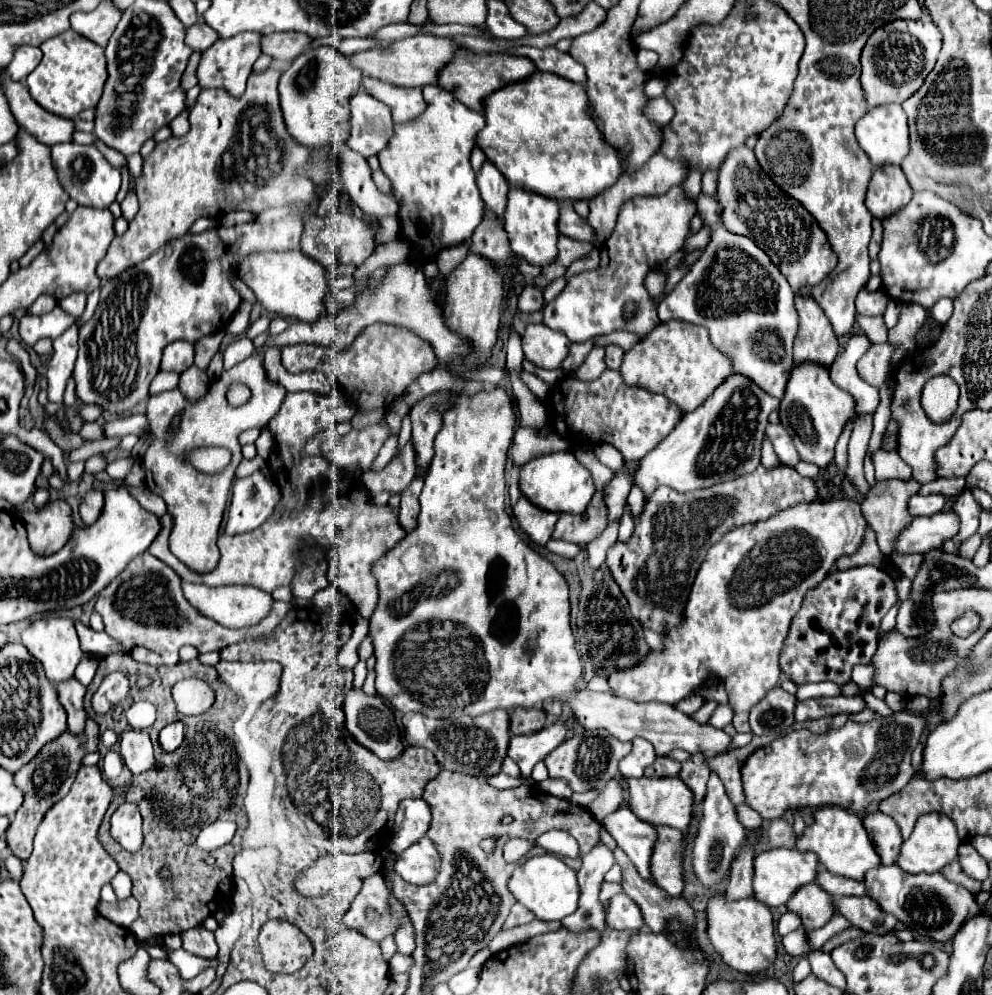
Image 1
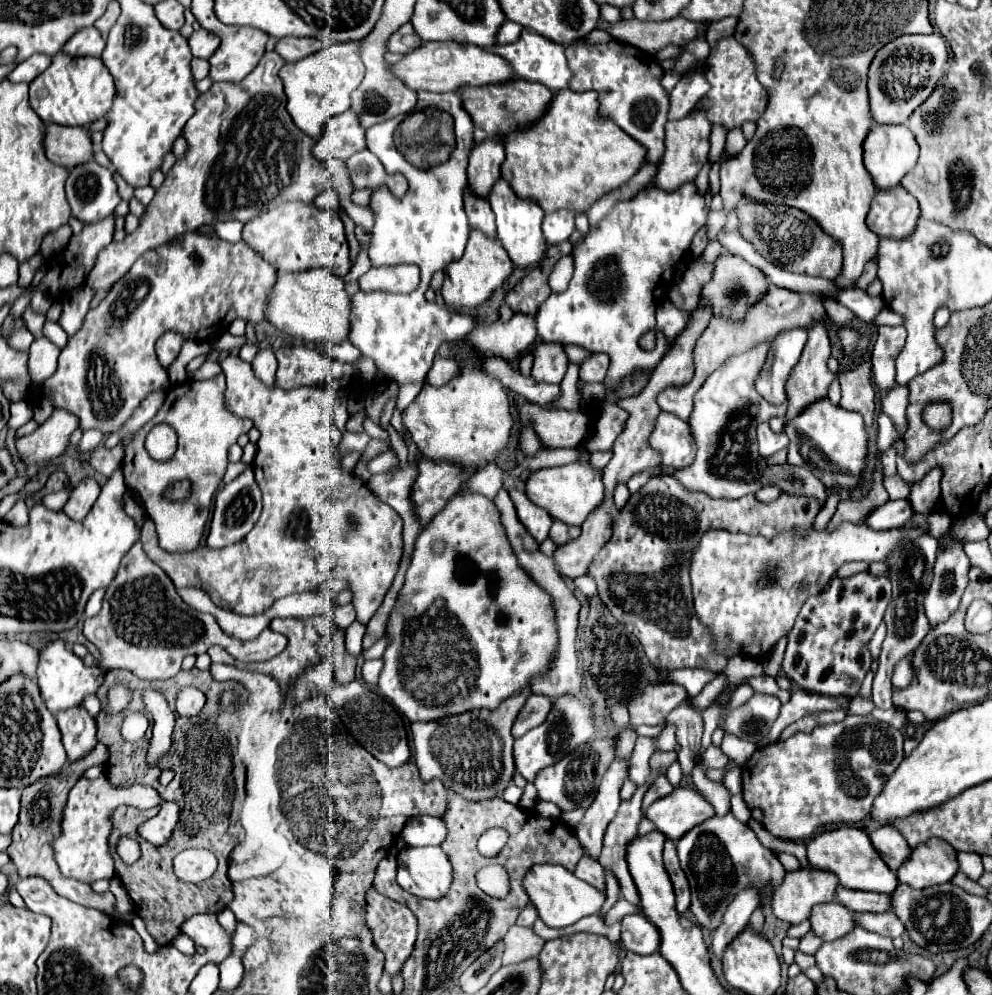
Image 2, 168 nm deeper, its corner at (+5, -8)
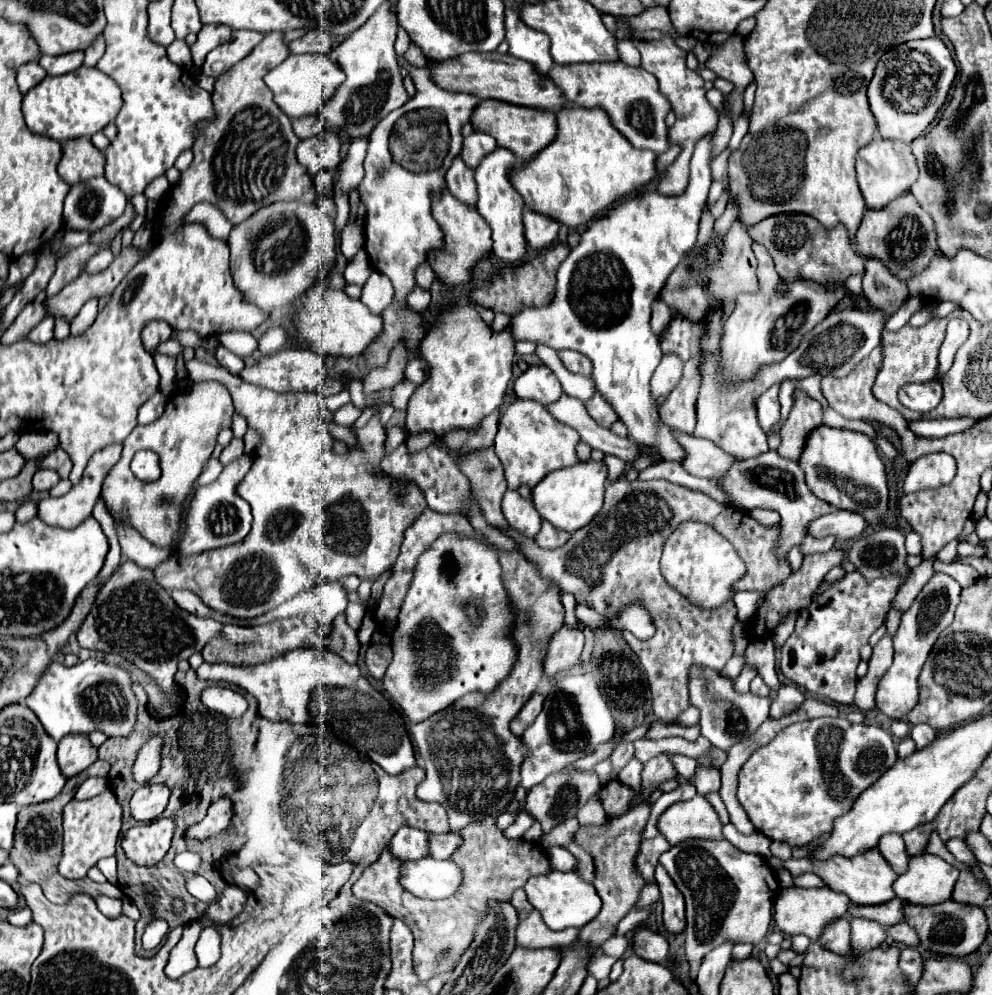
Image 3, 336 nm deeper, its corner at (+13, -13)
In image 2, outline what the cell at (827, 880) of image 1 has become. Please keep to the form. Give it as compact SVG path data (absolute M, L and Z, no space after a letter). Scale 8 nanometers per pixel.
M838 887L836 901L856 913L884 913L892 909L892 895L854 891L846 887Z

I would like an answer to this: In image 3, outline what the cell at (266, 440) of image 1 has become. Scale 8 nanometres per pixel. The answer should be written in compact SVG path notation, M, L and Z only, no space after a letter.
M234 412L232 419L233 434L236 438L242 439L248 429L246 419L243 416L240 416L240 414L236 414L236 412Z

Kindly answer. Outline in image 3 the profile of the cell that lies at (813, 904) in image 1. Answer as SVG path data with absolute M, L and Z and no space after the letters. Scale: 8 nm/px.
M836 918L822 930L822 936L818 940L822 948L834 952L834 954L848 954L850 950L850 920L848 918Z

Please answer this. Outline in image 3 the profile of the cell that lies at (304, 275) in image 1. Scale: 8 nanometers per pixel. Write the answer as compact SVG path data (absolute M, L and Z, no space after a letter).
M320 284L310 286L304 294L294 298L296 328L304 340L312 344L312 348L320 354L332 356L360 356L368 346L368 340L376 336L380 330L380 316L368 312L368 308L360 300L348 298L342 290L322 288Z

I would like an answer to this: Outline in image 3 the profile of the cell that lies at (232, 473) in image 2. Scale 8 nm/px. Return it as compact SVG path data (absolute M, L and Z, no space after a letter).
M210 458L210 462L208 462L204 474L200 474L200 478L198 478L198 486L202 486L202 484L210 484L212 480L216 480L216 478L220 476L220 472L222 472L222 464L220 464L218 460Z

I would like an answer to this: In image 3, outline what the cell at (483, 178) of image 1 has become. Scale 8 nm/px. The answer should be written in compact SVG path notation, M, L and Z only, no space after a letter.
M474 132L468 138L464 138L464 146L462 146L460 156L462 156L464 164L474 170L474 168L478 168L480 160L484 156L488 156L490 152L494 152L496 148L498 148L498 144L494 138L490 138L484 132Z

